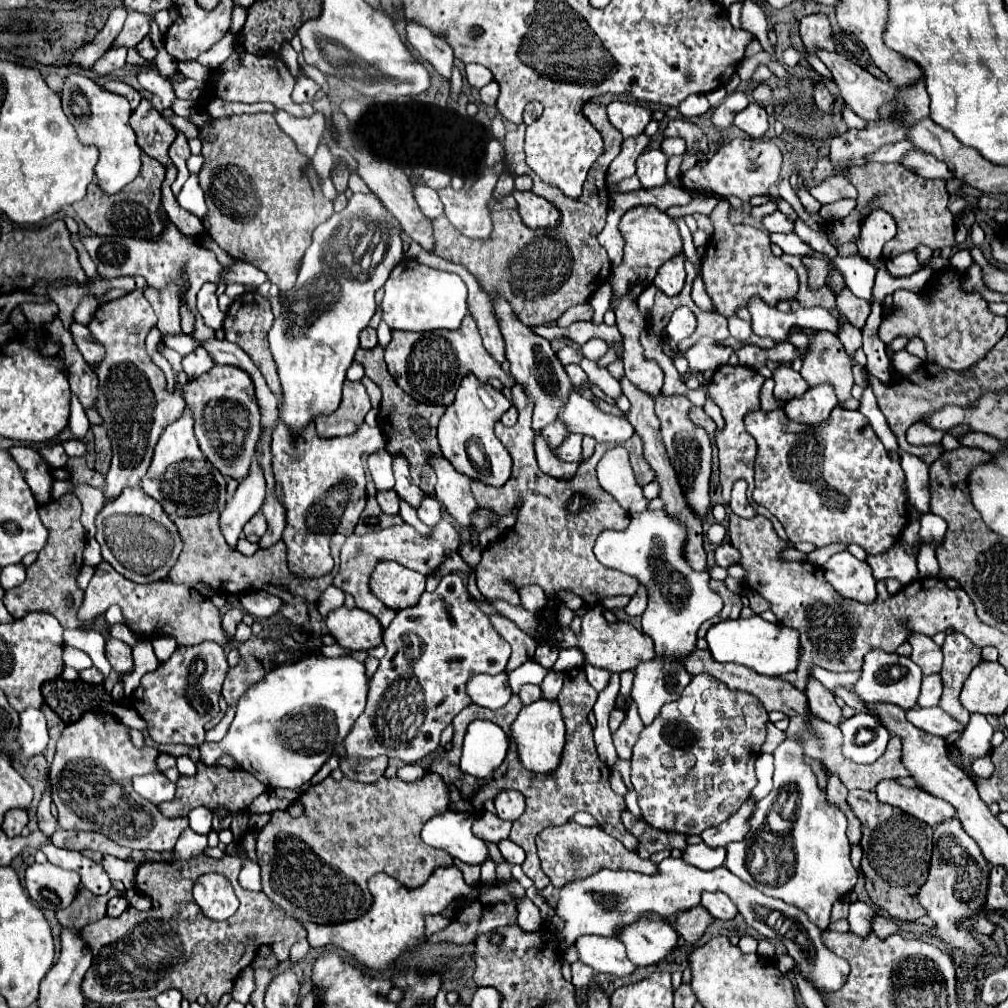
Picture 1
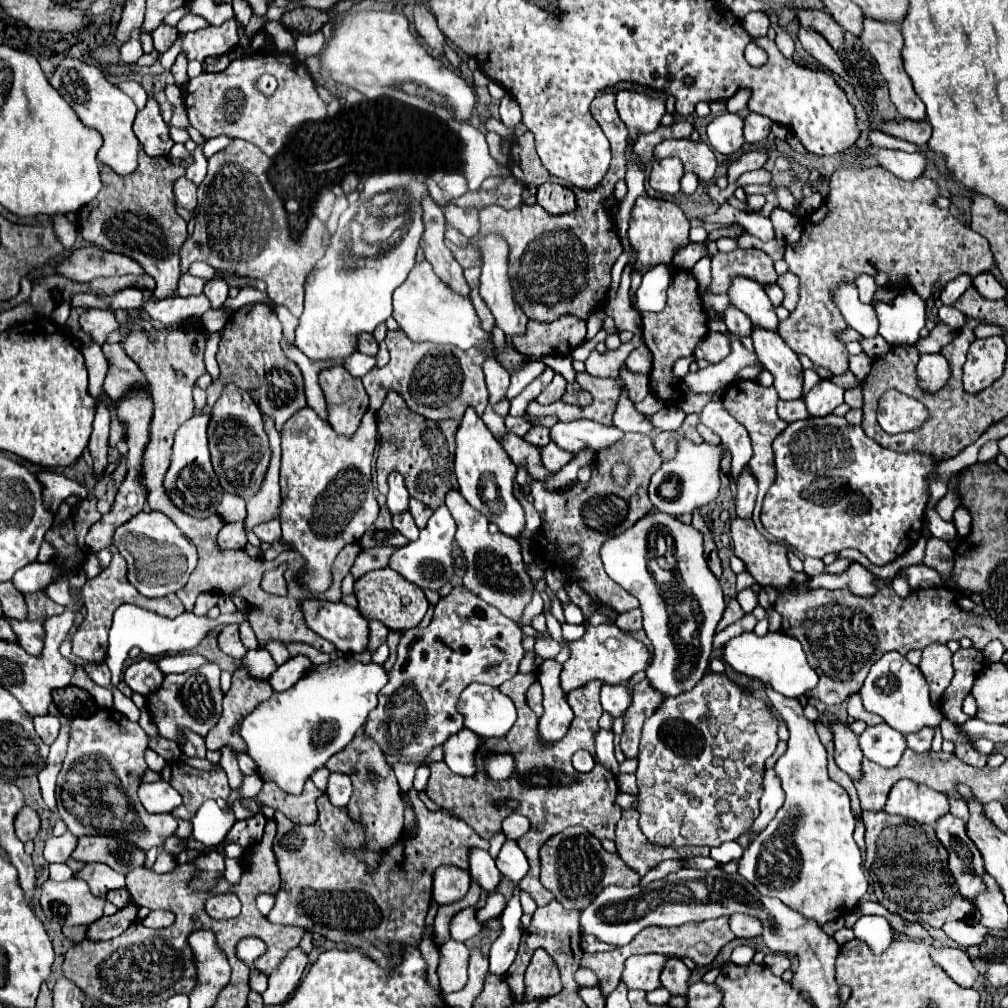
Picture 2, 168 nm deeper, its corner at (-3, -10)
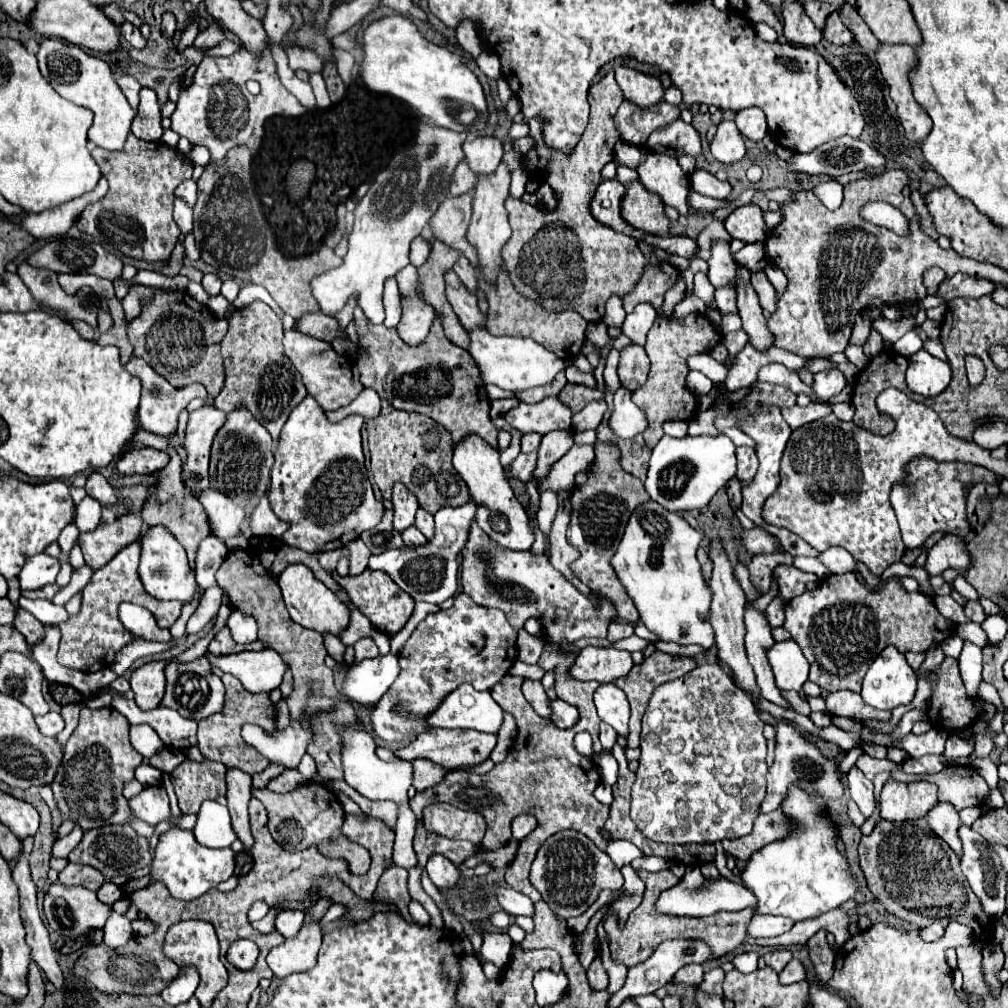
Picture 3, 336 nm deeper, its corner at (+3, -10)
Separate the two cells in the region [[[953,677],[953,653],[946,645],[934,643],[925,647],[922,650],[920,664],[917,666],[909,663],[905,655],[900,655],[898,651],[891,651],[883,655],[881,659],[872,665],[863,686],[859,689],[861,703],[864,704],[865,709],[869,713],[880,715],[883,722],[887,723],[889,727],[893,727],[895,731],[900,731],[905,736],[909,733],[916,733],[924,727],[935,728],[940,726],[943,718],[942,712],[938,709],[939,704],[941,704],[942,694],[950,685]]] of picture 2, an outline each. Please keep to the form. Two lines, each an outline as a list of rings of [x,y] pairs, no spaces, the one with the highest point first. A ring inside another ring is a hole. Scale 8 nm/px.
[[[934,643],[922,650],[922,658],[917,666],[928,683],[930,702],[938,707],[944,690],[954,677],[952,651],[946,645]]]
[[[891,651],[876,661],[859,689],[861,703],[869,713],[880,715],[883,722],[903,735],[916,733],[924,727],[940,726],[942,712],[933,706],[929,697],[929,686],[919,667],[909,663],[905,655]]]

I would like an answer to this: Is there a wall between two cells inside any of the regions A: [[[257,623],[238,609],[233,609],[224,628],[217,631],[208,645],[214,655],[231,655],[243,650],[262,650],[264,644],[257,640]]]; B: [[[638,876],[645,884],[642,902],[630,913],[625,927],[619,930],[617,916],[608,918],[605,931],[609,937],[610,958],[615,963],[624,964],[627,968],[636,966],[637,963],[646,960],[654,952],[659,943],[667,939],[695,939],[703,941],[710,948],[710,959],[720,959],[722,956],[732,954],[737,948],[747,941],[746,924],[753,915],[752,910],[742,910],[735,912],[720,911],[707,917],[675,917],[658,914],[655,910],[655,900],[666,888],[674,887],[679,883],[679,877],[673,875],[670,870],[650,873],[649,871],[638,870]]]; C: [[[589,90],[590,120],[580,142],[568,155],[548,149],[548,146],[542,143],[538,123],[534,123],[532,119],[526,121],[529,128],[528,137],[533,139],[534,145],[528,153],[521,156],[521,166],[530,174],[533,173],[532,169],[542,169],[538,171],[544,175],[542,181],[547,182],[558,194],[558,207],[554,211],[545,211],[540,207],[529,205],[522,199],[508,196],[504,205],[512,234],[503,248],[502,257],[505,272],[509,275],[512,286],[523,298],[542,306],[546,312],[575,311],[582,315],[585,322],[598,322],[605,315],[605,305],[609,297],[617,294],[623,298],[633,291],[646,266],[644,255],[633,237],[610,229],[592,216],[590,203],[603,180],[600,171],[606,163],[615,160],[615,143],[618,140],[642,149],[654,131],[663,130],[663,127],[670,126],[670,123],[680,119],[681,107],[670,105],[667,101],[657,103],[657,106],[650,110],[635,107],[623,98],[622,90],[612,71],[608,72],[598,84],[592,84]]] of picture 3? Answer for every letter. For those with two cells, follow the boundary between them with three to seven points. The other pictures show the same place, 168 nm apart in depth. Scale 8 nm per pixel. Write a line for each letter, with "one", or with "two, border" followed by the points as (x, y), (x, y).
A: two, border (225, 626), (236, 642), (249, 643), (256, 640)
B: one
C: two, border (625, 100), (619, 105), (613, 115), (613, 123), (621, 139)

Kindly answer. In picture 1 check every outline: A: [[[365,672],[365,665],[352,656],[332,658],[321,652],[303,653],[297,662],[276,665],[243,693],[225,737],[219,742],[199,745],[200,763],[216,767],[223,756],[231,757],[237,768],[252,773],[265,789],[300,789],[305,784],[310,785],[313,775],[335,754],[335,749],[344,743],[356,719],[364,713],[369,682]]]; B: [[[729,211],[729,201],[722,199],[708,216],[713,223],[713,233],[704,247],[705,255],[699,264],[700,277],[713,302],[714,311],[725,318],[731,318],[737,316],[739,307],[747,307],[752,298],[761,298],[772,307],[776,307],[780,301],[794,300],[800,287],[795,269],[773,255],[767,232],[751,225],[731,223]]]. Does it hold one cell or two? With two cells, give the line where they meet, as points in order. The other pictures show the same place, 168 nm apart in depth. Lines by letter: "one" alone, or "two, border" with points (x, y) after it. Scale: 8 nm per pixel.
A: one
B: one

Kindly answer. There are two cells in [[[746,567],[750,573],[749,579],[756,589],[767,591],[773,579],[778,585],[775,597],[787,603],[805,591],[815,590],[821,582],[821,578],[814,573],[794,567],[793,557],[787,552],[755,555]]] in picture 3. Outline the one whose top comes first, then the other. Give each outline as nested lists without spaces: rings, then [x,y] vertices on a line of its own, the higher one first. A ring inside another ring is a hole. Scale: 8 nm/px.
[[[772,553],[765,555],[755,555],[746,565],[750,573],[750,581],[754,587],[760,591],[767,591],[773,579],[773,571],[777,565],[793,564],[793,557],[790,553]]]
[[[793,564],[777,565],[773,571],[773,580],[778,585],[775,597],[787,603],[795,597],[800,597],[805,591],[815,590],[821,582],[821,578],[814,573],[800,571]]]

